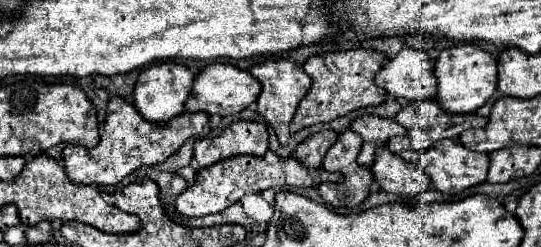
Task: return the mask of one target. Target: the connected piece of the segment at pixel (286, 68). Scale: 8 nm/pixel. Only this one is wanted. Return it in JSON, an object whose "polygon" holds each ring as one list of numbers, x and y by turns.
{"polygon":[[268,59,260,65,254,65,250,69,250,73,262,83,262,93,256,101,260,115,264,115,264,119,274,127,280,145,288,145,288,139,290,139,288,125,298,109,298,103,304,99,304,95,308,93,308,89,312,85,310,75,298,63,294,63,290,59]]}

